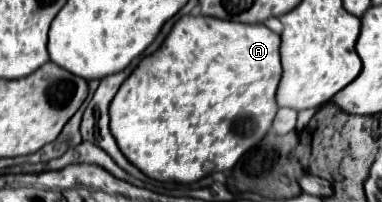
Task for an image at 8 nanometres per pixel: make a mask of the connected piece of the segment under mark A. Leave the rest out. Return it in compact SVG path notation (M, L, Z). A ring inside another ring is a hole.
M181 16L169 36L165 38L165 42L149 56L145 56L139 66L131 72L131 76L125 80L125 84L119 88L119 92L115 94L115 100L109 104L109 128L111 134L115 136L117 142L121 142L119 150L123 152L123 156L135 166L139 168L145 176L159 180L159 182L183 182L183 184L191 184L201 180L203 176L211 174L211 172L221 172L221 170L229 170L237 164L237 160L255 144L261 142L261 138L269 132L271 122L275 118L277 112L277 102L275 102L275 92L277 92L277 84L281 80L281 62L279 62L279 34L271 32L267 26L263 24L241 24L241 22L225 22L219 18L207 18L207 16Z

